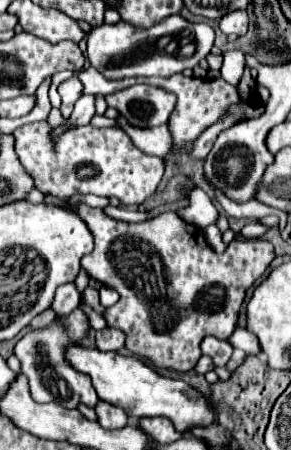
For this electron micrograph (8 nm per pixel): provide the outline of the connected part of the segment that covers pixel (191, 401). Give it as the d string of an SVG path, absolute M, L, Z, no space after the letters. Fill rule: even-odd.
M69 345L65 351L65 359L73 365L73 369L91 377L91 383L101 401L125 409L127 417L167 417L181 433L187 433L191 427L197 425L209 425L213 421L213 409L199 391L195 391L181 379L159 375L153 367L147 367L137 357L125 357L113 351L99 351L95 347Z

